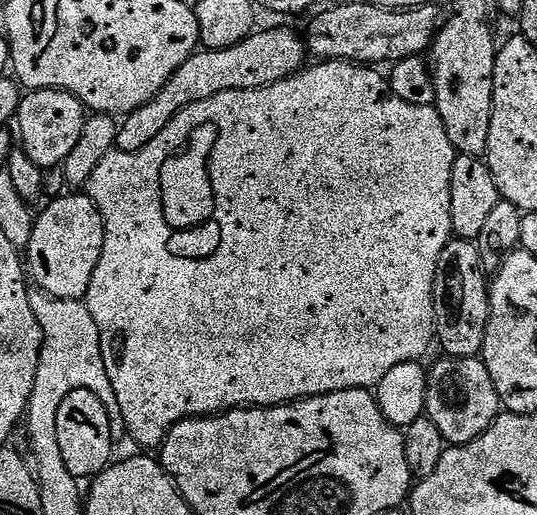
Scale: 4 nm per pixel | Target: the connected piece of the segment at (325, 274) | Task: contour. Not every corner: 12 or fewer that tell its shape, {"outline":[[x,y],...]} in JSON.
{"outline":[[319,61],[85,185],[129,433],[435,338],[456,152]]}

